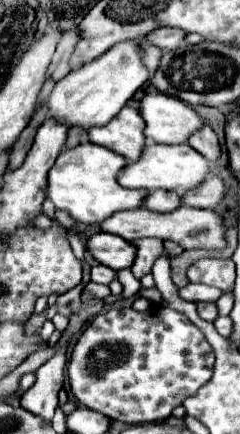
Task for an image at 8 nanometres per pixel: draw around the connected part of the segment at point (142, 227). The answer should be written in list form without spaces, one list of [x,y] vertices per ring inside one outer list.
[[[180,206],[174,212],[160,214],[160,212],[150,212],[146,208],[134,208],[134,210],[122,210],[118,214],[108,216],[106,220],[100,222],[100,228],[110,234],[120,234],[120,238],[132,242],[138,238],[154,236],[160,240],[174,240],[182,248],[224,248],[224,226],[222,218],[214,210],[198,210],[190,206]]]

